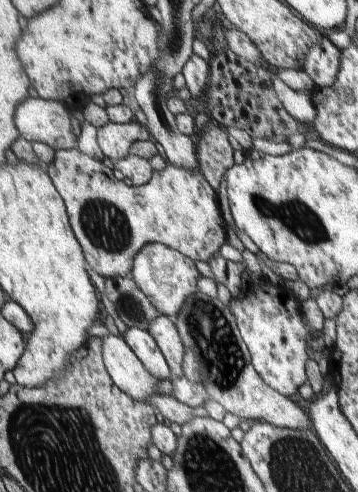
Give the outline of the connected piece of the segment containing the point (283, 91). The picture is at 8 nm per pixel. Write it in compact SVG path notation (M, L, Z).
M279 77L271 80L271 87L281 101L285 112L298 122L301 126L310 126L315 118L315 106L311 94L304 94L303 91L293 91Z

